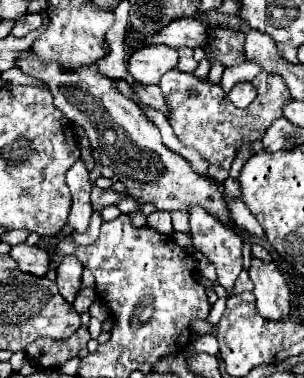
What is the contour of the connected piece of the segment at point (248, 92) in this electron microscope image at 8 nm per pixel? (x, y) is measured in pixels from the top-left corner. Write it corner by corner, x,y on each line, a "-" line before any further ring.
238,82
238,84
234,84
234,88
230,90
228,100
230,100
234,106
238,106
238,108
246,108
248,104
254,102
256,94
258,94
258,92
256,92
256,88
252,86
252,82

